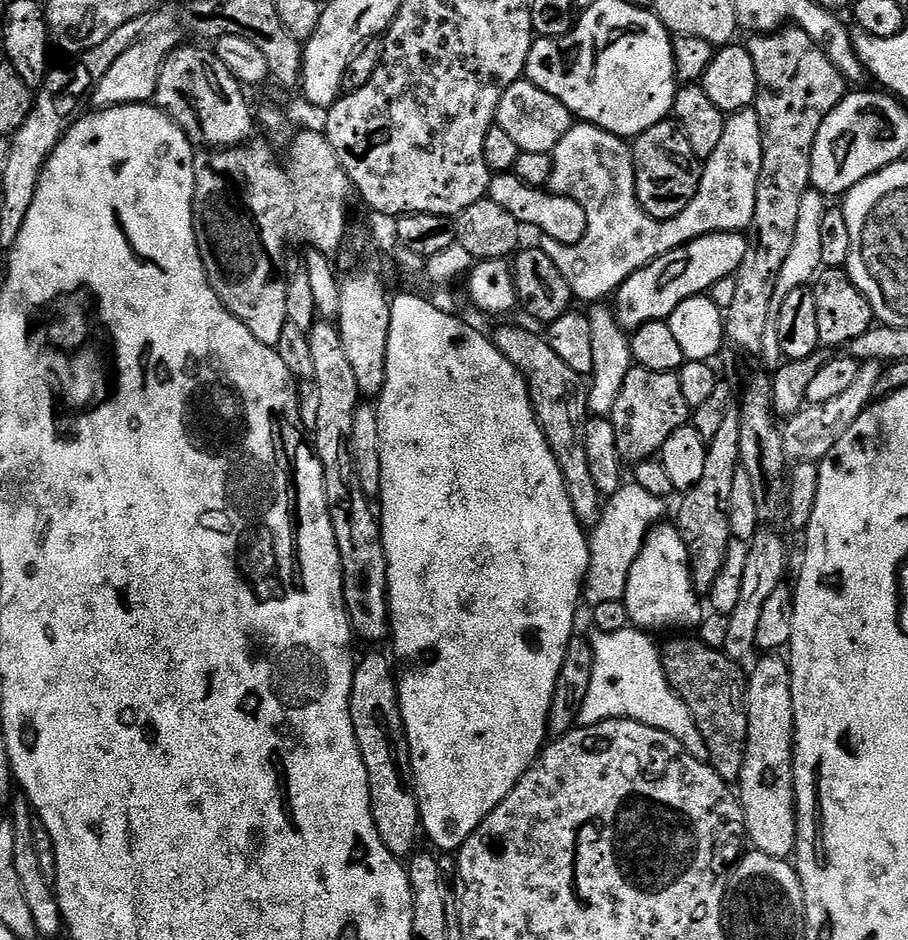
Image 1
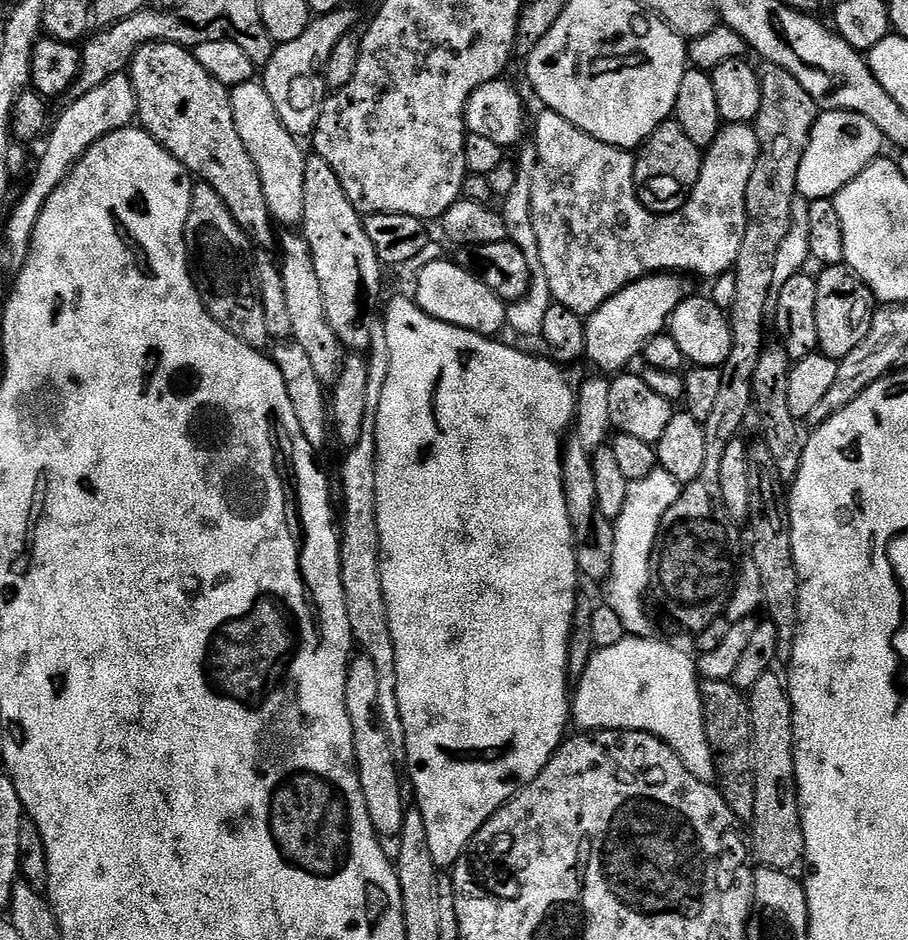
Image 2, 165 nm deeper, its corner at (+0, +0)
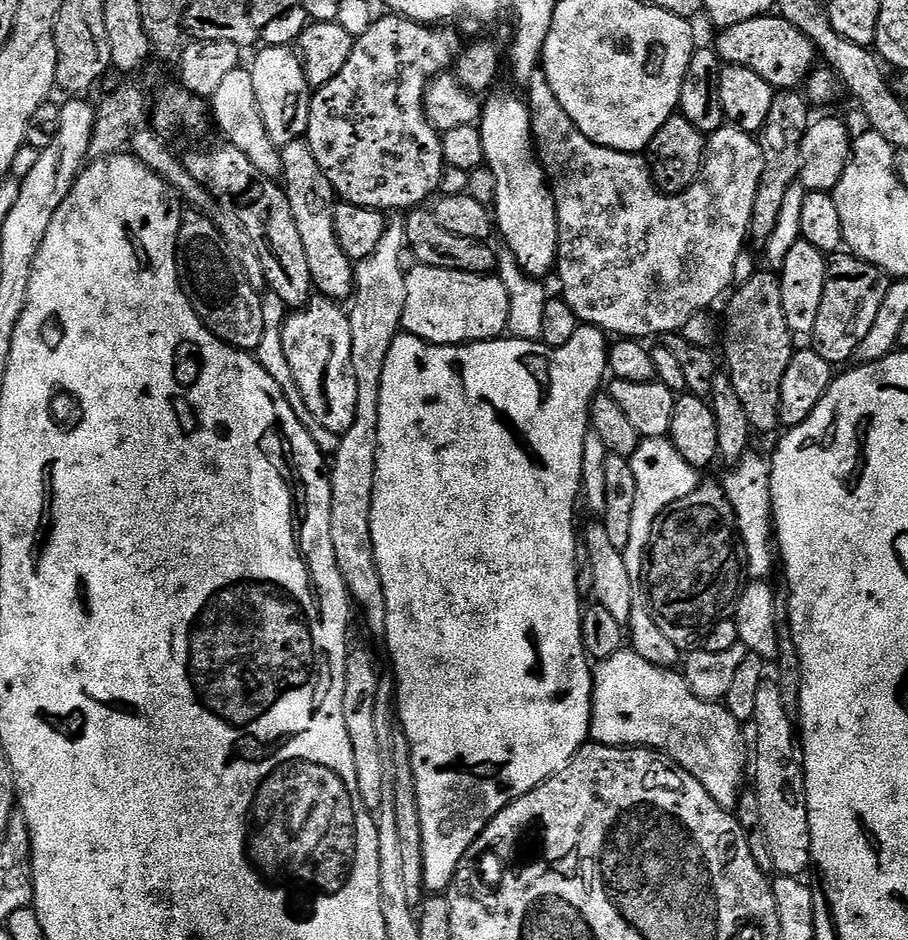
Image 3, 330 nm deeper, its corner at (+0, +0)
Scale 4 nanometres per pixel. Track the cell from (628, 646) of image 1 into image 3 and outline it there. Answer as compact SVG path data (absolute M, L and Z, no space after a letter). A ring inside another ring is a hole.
M621 650L595 665L592 674L592 721L590 736L598 744L618 744L637 748L653 748L681 764L687 772L718 802L718 806L735 809L741 792L745 791L744 771L750 768L750 748L744 745L741 721L735 720L720 702L699 700L690 690L688 679L679 671L660 668L637 652Z

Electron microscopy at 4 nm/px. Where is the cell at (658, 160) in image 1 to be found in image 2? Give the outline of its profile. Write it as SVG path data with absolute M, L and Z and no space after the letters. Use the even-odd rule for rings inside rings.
M675 118L663 120L640 145L636 156L636 169L630 172L636 181L636 197L644 208L657 214L676 212L691 198L694 186L700 181L704 165L702 149L694 146Z

